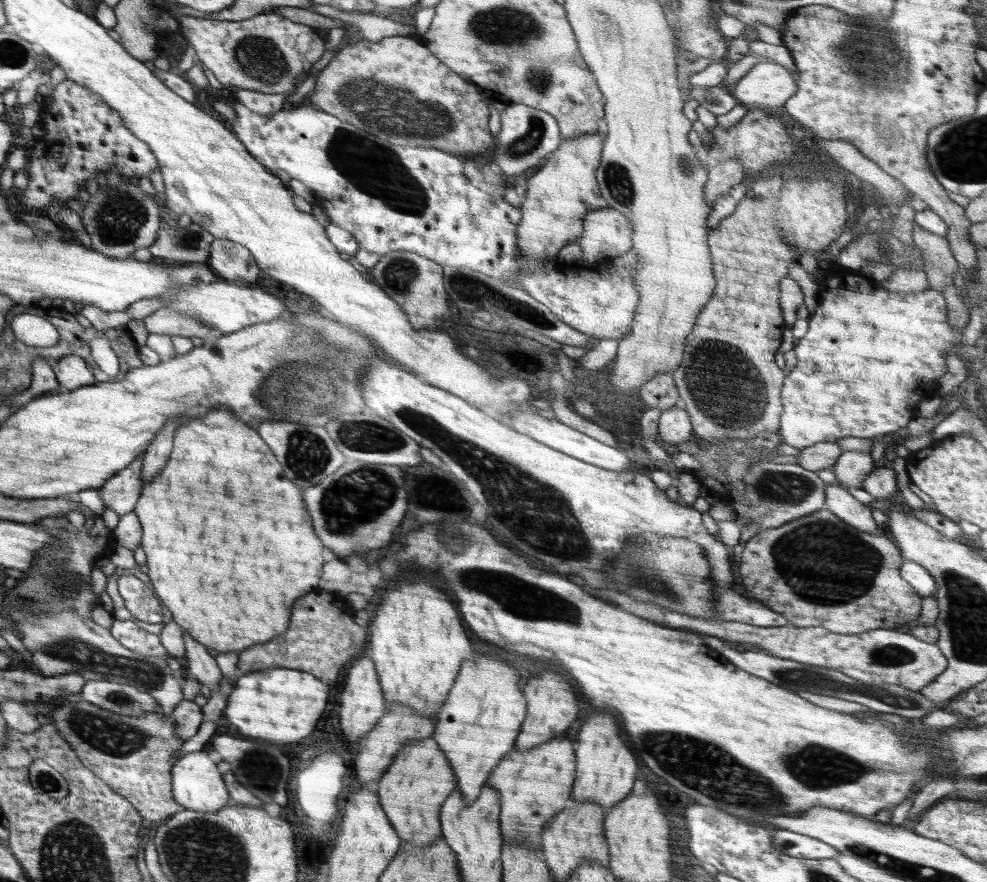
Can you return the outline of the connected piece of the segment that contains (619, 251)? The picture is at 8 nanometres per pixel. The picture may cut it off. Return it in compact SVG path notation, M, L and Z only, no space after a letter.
M602 208L600 210L592 210L590 214L586 214L586 218L582 220L582 236L577 240L582 250L582 263L588 266L601 259L621 256L631 250L631 238L634 233L630 218L622 216L618 210L614 208Z

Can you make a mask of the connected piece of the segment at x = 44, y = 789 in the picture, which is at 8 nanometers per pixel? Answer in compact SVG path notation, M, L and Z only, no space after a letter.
M36 760L29 767L29 776L37 791L50 798L62 799L68 796L68 783L53 767L42 760Z

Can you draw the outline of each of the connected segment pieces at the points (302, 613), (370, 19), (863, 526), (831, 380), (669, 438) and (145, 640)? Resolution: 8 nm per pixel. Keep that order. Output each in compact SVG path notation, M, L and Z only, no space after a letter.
M310 592L298 598L298 602L294 602L288 628L282 636L240 652L240 660L237 663L237 672L240 674L237 676L276 666L306 670L322 682L336 680L340 668L349 667L354 659L368 649L369 637L365 628L354 622L354 611L346 602L340 594L334 598L334 594L328 592L318 592L318 596L316 592Z
M312 4L310 8L314 13L318 13L328 18L344 20L358 27L359 32L363 35L363 40L368 42L380 42L382 38L390 36L416 36L416 26L414 23L400 24L398 20L390 19L381 11L370 13L348 12L328 5Z
M839 483L826 485L825 509L836 514L842 522L850 524L862 532L874 534L876 528L881 528L872 517L872 508L860 503L847 488Z
M843 271L838 275L837 278L826 278L825 282L822 283L821 288L821 296L818 306L814 311L814 314L810 315L808 321L808 332L806 332L806 336L802 336L801 339L796 340L796 347L793 347L794 354L796 354L796 366L786 375L784 379L782 390L781 390L781 404L783 405L782 416L779 422L779 431L782 433L782 437L784 437L784 443L789 444L790 446L794 446L794 448L802 449L808 448L809 446L814 446L815 444L830 441L835 442L838 438L844 438L844 436L857 436L858 438L870 438L874 437L883 437L885 434L890 434L890 432L897 431L900 428L906 428L907 424L910 420L913 420L916 417L916 411L919 407L919 403L923 402L926 398L930 398L932 396L932 382L940 378L943 374L948 372L948 365L946 364L946 356L948 356L948 350L950 352L955 352L961 357L965 357L964 352L960 352L960 342L962 342L963 334L959 334L953 330L954 326L950 326L948 321L948 312L946 311L947 303L945 297L938 290L924 290L922 293L914 293L914 294L902 294L901 292L894 292L892 294L890 291L881 288L875 282L872 282L868 278L863 275L859 275L854 272L845 272Z
M674 406L661 413L658 422L658 440L660 444L690 447L693 434L691 418L686 409Z
M113 619L114 622L109 630L112 632L113 638L117 638L122 646L129 647L130 650L147 657L162 657L167 662L171 655L160 644L158 635L142 630L134 620Z

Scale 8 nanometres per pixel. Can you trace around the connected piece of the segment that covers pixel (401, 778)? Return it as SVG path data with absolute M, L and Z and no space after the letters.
M424 738L402 744L389 769L380 778L377 793L382 809L390 823L394 824L398 836L414 847L430 847L434 843L432 840L443 836L440 834L440 810L456 786L455 773L444 752L432 738Z

